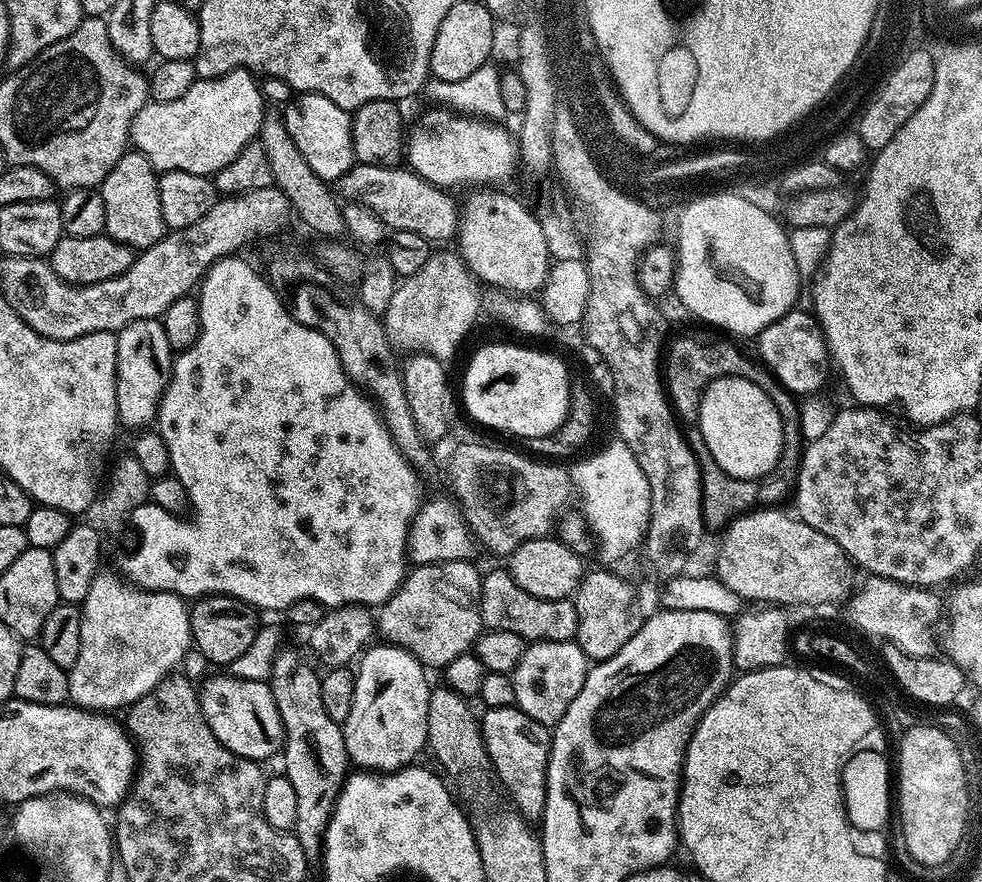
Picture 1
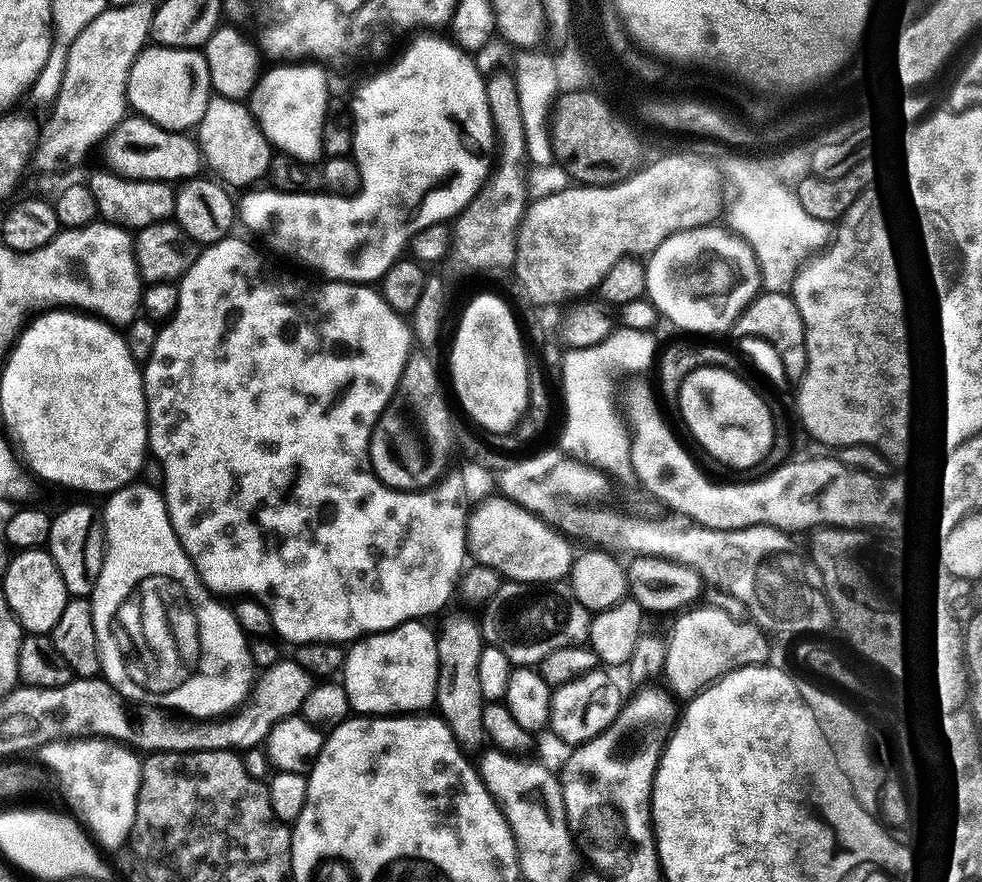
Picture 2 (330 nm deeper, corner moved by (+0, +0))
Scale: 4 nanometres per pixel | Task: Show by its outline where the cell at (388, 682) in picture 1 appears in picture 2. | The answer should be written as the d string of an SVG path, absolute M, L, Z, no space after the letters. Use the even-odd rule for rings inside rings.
M407 620L385 632L373 632L347 649L342 683L353 713L365 716L420 714L435 705L438 686L437 633L433 629L431 632L426 625L424 620Z

